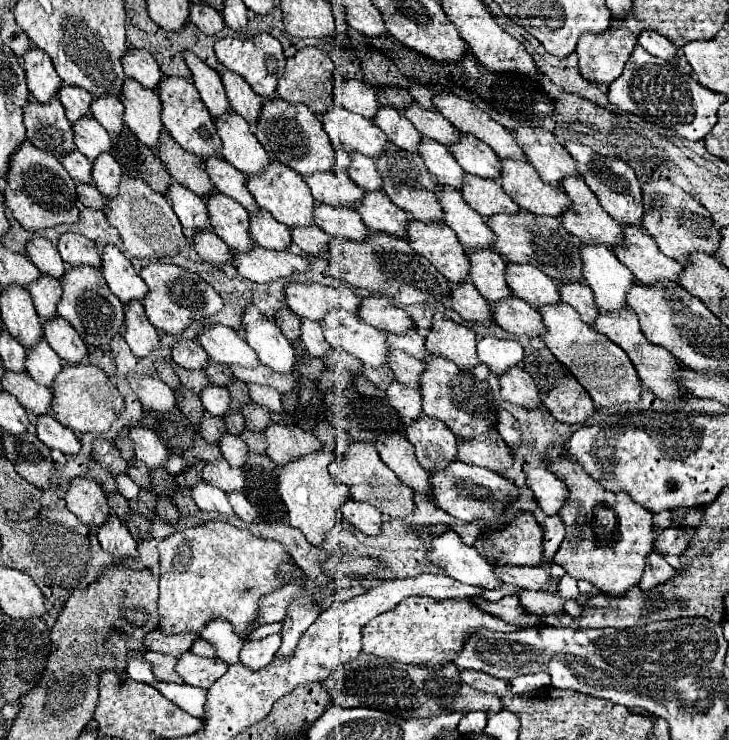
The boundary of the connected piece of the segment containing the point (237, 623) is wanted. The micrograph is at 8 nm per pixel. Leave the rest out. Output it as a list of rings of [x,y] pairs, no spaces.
[[[221,521],[169,535],[159,543],[159,557],[159,629],[167,635],[195,633],[201,637],[207,623],[219,617],[229,621],[233,633],[241,639],[249,639],[255,631],[259,599],[285,583],[279,575],[281,565],[293,563],[281,543],[259,539]]]

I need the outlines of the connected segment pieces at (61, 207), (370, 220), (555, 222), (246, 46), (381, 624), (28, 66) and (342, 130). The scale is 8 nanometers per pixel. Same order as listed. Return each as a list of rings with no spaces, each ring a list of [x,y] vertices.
[[[29,141],[19,147],[19,153],[11,159],[11,173],[7,177],[7,189],[5,189],[5,201],[7,207],[13,211],[15,219],[21,223],[23,229],[37,233],[41,229],[49,229],[61,223],[75,223],[79,219],[77,209],[77,185],[71,181],[69,173],[49,153],[43,153]]]
[[[365,193],[363,205],[359,205],[359,215],[371,231],[405,237],[409,213],[395,207],[385,193]]]
[[[519,211],[517,215],[495,215],[487,221],[487,225],[495,231],[495,247],[501,255],[507,257],[507,261],[535,265],[557,285],[585,283],[579,245],[575,243],[575,237],[567,233],[559,219]]]
[[[263,33],[247,39],[237,39],[237,37],[225,37],[215,43],[215,55],[217,59],[233,73],[239,73],[255,93],[259,93],[265,99],[277,99],[277,83],[285,75],[285,55],[281,49],[279,39]]]
[[[409,597],[407,601],[401,601],[395,609],[381,613],[363,627],[361,653],[383,659],[395,659],[407,665],[423,665],[429,669],[437,669],[447,663],[453,663],[463,651],[467,637],[479,629],[511,633],[519,631],[521,627],[485,613],[469,597],[457,597],[457,599]]]
[[[29,49],[25,53],[25,73],[27,73],[27,87],[31,95],[39,103],[49,103],[63,85],[61,77],[55,73],[51,57],[41,49]]]
[[[339,105],[323,113],[323,129],[335,145],[343,145],[345,149],[357,151],[371,159],[383,155],[387,147],[387,137],[375,123],[365,121],[365,117],[349,113]]]

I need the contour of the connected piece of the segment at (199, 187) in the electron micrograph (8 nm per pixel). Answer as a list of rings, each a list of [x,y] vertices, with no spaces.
[[[163,131],[163,141],[155,153],[167,165],[167,171],[173,177],[173,181],[181,183],[183,187],[187,187],[203,199],[215,193],[215,185],[207,175],[205,161],[179,147],[167,131]]]

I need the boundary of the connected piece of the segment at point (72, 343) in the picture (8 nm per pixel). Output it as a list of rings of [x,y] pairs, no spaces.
[[[55,317],[53,321],[47,321],[43,325],[47,343],[55,349],[55,353],[65,363],[83,363],[87,359],[87,347],[81,341],[79,333],[61,317]]]

